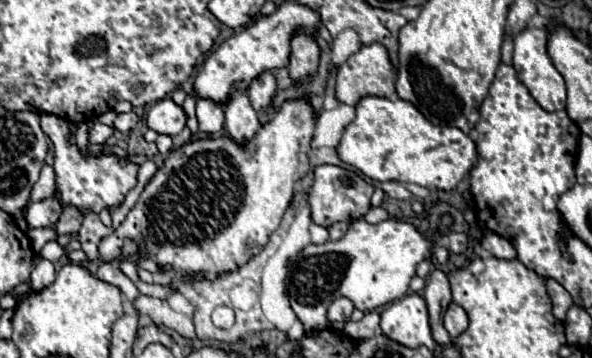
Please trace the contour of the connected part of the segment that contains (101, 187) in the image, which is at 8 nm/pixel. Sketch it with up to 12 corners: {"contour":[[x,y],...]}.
{"contour":[[40,114],[54,142],[60,198],[82,212],[118,208],[138,166],[84,158],[68,122]]}

